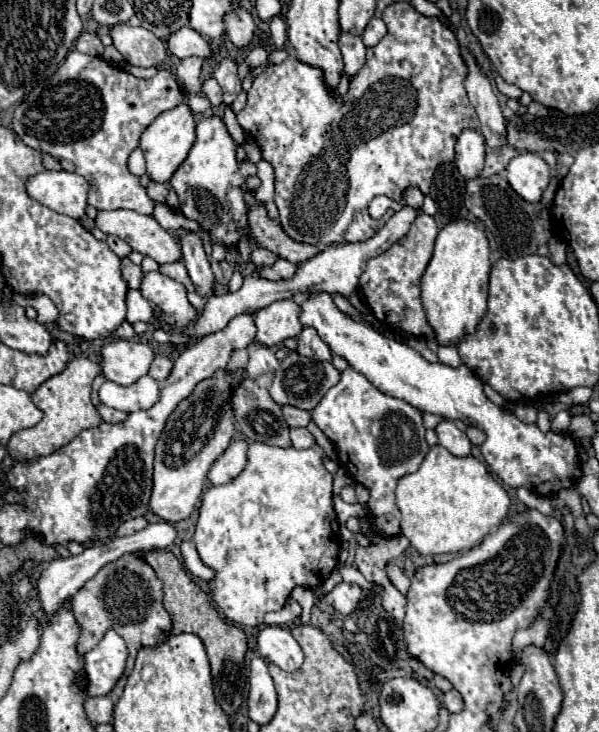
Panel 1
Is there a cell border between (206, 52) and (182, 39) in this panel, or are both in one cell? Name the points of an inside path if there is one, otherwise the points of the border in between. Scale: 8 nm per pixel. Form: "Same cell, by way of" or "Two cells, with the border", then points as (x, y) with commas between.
Same cell, by way of (195, 40)

